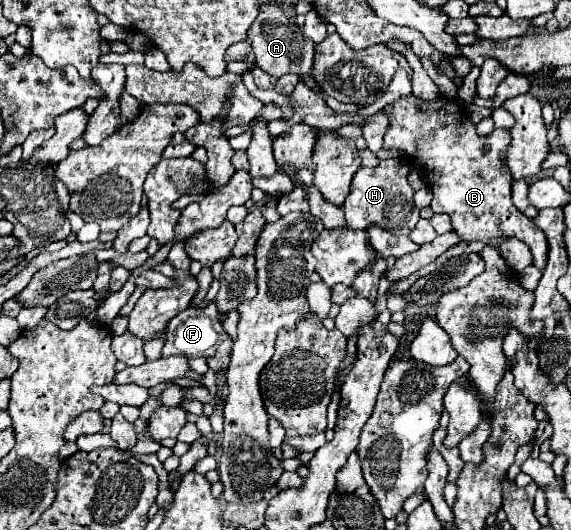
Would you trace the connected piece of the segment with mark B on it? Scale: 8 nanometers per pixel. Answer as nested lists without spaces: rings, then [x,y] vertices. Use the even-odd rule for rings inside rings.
[[[413,94],[399,98],[385,112],[391,118],[391,126],[385,134],[385,148],[397,148],[407,158],[417,160],[431,192],[431,208],[435,214],[449,214],[453,232],[463,242],[487,240],[487,238],[519,238],[533,252],[533,266],[543,270],[547,264],[547,238],[533,224],[531,218],[523,216],[511,202],[511,172],[505,166],[505,150],[509,146],[509,130],[493,130],[481,138],[475,134],[465,108],[453,100],[437,98],[425,102]]]

